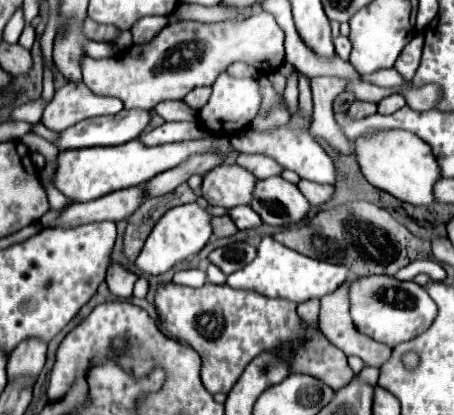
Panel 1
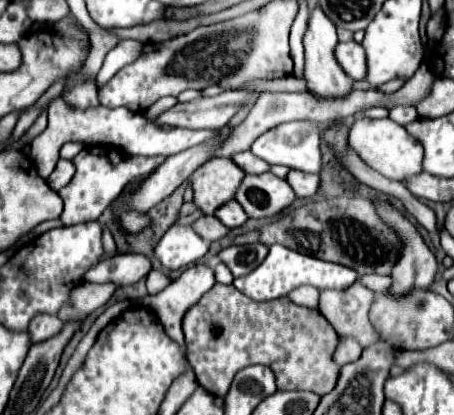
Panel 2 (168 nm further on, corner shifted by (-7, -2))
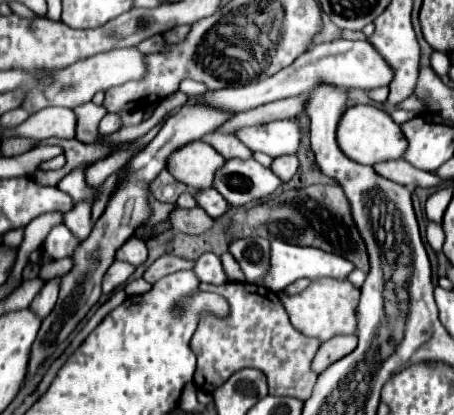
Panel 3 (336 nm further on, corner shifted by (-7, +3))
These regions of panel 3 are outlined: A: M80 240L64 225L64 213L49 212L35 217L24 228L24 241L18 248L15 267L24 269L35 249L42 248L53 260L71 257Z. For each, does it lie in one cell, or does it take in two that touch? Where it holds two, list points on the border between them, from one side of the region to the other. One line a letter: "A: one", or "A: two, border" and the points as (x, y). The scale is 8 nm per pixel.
A: two, border (63, 224), (58, 224), (46, 235), (42, 247)

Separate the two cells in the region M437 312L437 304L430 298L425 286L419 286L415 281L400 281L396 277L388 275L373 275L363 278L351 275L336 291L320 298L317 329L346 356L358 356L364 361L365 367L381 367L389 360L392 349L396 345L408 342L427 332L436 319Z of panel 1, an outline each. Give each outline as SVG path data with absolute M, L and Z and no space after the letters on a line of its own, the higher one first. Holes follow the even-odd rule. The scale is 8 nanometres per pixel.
M350 276L346 279L344 284L331 294L322 296L320 298L320 311L319 311L319 325L317 329L321 331L334 346L337 346L346 356L358 356L364 361L365 367L381 367L391 357L392 349L386 344L381 344L377 340L373 340L370 336L365 336L359 332L352 321L351 314L349 312L349 285L355 280L355 276Z
M388 275L355 278L349 285L349 303L352 321L359 332L390 348L423 335L432 326L438 312L437 304L425 286Z

